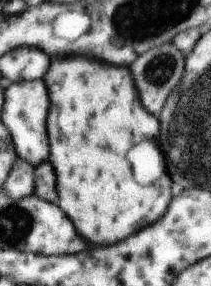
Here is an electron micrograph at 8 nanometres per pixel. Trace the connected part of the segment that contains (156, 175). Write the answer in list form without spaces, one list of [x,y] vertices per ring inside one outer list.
[[[54,57],[44,81],[50,93],[48,137],[50,161],[58,177],[57,204],[74,221],[78,233],[90,243],[112,245],[126,239],[132,231],[138,231],[162,217],[172,199],[172,181],[166,175],[168,167],[160,144],[146,140],[158,137],[156,133],[160,131],[160,123],[142,107],[130,71],[126,67],[116,67],[86,57]]]

